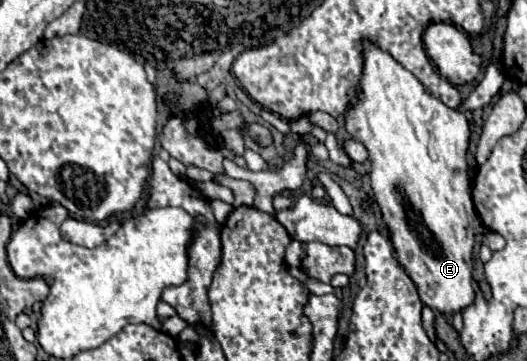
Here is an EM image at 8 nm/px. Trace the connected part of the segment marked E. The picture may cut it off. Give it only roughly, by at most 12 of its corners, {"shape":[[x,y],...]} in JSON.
{"shape":[[364,42],[346,130],[420,300],[474,302],[468,120]]}

